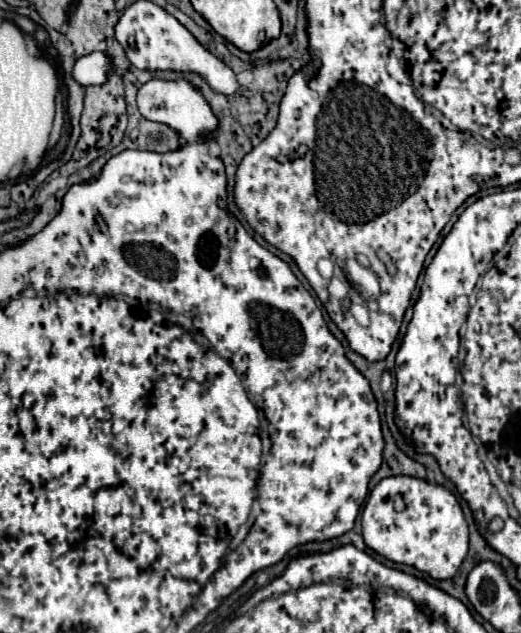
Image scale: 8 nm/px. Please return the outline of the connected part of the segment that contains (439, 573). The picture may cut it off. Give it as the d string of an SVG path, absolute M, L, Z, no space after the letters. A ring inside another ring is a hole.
M387 477L383 479L369 495L369 501L363 509L361 515L361 525L365 531L365 545L373 551L377 551L379 555L383 555L389 561L395 563L405 563L405 565L413 565L419 571L429 573L433 579L449 579L457 573L459 565L463 563L465 555L467 555L467 545L469 545L469 529L463 517L463 511L457 503L457 499L441 485L431 485L423 479L415 479L415 477ZM397 495L403 495L405 501L405 509L403 511L395 511L393 501Z

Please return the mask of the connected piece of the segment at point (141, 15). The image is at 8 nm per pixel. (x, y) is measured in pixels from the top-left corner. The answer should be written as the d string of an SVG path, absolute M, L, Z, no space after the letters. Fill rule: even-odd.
M135 1L125 9L119 23L115 25L115 37L125 49L129 63L143 71L177 71L177 73L199 73L215 91L235 93L239 83L235 73L213 53L209 53L173 15L151 1Z

